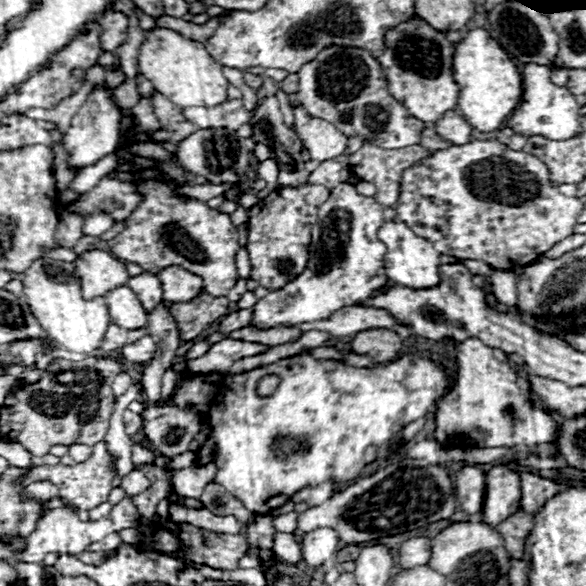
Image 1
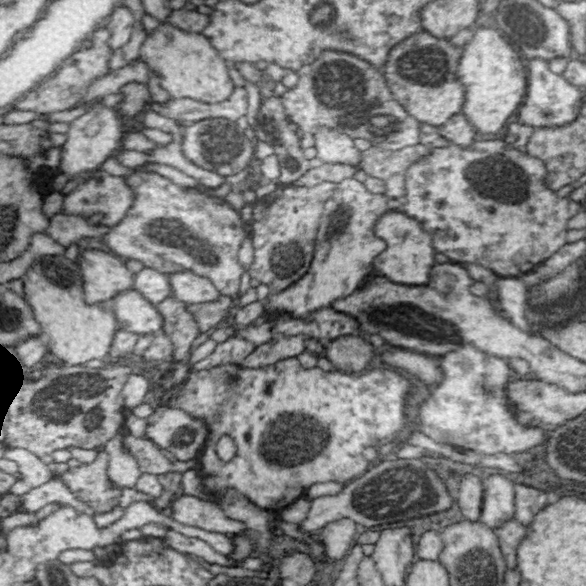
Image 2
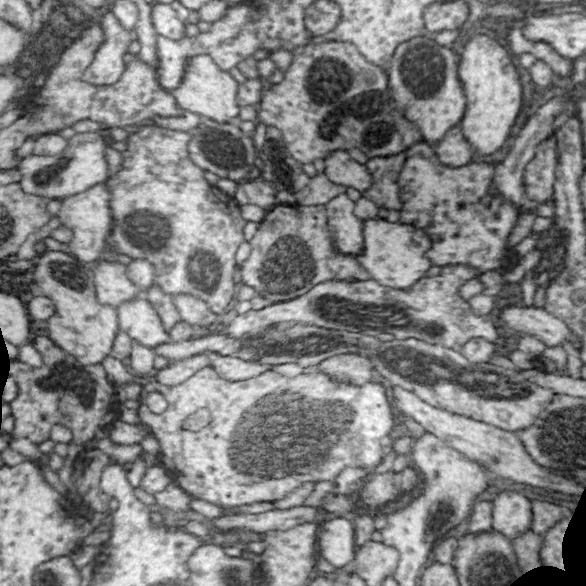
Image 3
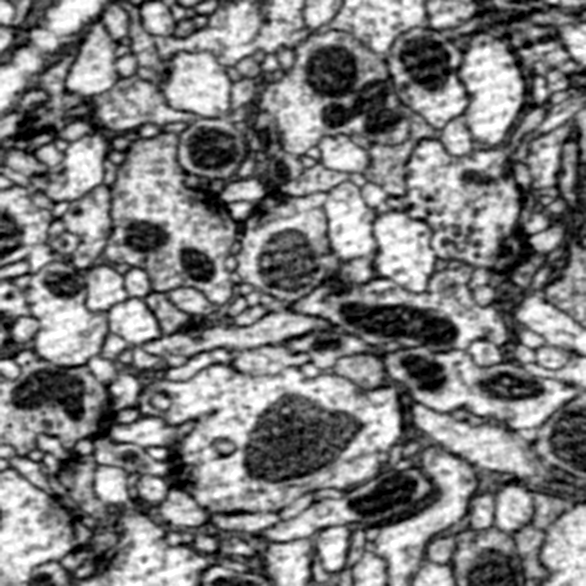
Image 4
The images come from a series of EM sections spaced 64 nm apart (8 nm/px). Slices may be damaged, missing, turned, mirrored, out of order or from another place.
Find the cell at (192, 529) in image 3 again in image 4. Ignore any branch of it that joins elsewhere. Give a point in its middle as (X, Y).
(201, 542)

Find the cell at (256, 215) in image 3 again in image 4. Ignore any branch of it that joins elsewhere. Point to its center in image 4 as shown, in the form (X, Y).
(241, 210)

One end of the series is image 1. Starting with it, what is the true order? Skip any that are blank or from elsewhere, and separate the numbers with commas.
1, 2, 4, 3

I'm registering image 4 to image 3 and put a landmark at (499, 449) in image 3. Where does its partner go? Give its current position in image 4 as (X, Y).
(504, 449)

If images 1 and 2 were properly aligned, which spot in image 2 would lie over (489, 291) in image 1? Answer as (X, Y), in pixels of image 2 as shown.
(490, 299)

